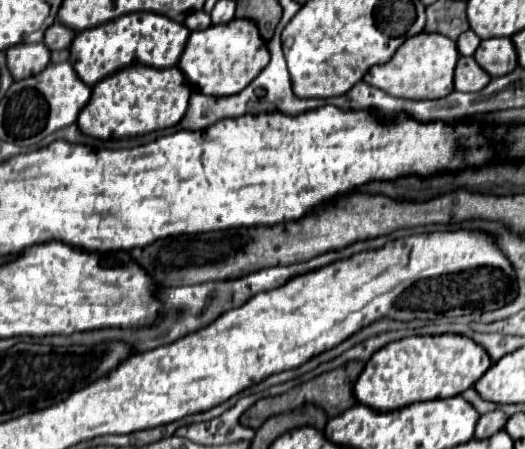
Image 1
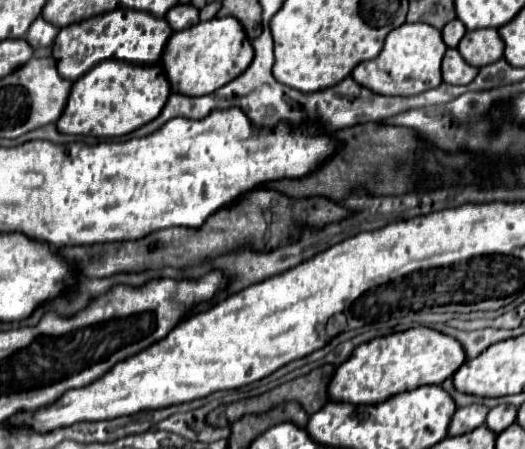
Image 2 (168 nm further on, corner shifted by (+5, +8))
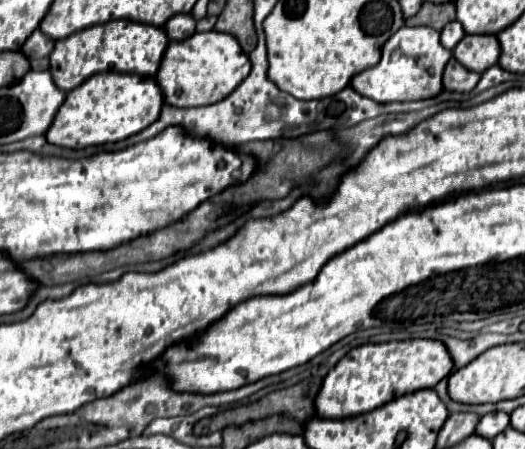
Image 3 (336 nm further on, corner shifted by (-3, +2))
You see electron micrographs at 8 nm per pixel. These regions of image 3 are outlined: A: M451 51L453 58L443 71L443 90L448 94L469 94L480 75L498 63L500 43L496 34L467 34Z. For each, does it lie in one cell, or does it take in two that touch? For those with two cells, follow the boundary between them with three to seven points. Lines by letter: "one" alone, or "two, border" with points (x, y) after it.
A: two, border (452, 58), (466, 67), (480, 74)

